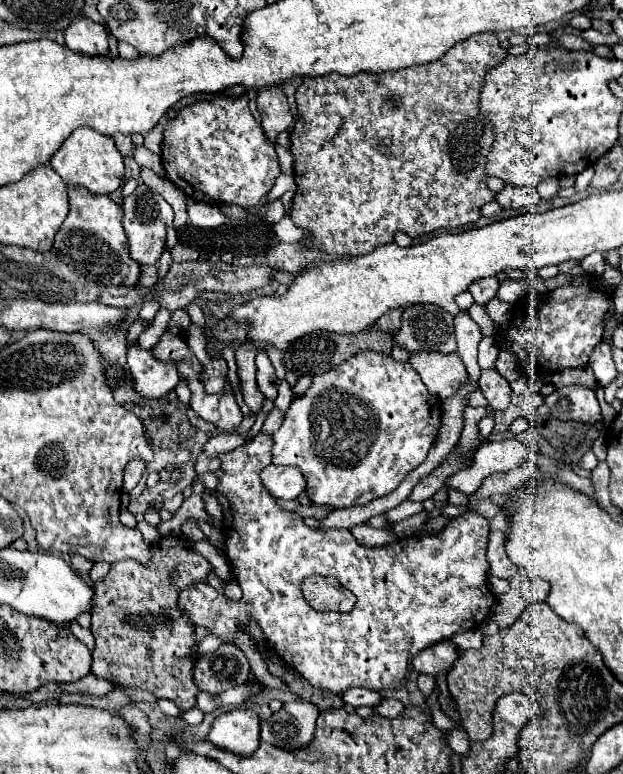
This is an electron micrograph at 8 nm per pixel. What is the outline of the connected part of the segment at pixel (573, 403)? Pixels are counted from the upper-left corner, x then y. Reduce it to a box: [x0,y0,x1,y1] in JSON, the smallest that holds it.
[544,386,602,424]

